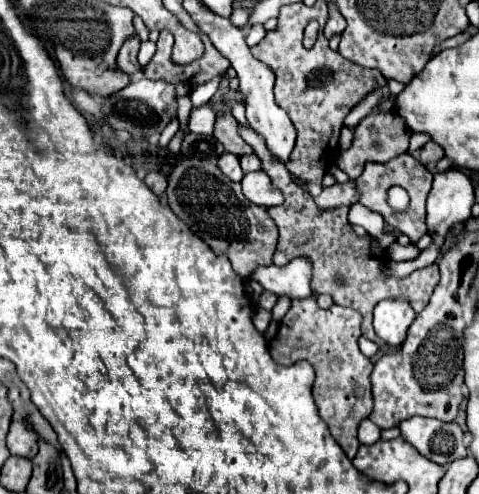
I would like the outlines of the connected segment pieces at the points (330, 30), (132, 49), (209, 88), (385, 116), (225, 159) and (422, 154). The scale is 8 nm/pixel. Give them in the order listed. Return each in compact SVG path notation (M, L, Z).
M330 3L328 9L330 9L330 17L328 17L328 23L324 27L324 35L330 39L334 35L340 35L346 29L346 19L340 15L340 11L336 9L334 3Z
M134 35L130 41L126 41L126 45L118 53L118 67L124 73L130 73L132 77L136 77L140 73L140 69L142 69L138 59L136 59L138 47L140 47L140 39L138 39L138 35Z
M218 75L218 77L214 77L212 81L206 81L204 85L200 85L200 87L192 93L192 105L196 107L196 105L204 105L206 101L210 101L212 95L218 91L222 77L224 77L224 75Z
M372 111L368 117L364 117L360 121L360 125L354 129L354 141L350 145L350 149L346 151L340 151L338 157L336 157L336 165L350 177L350 179L358 179L364 171L364 165L368 161L374 161L374 163L386 163L390 161L392 157L398 157L402 153L408 151L408 143L410 143L410 135L412 131L408 129L408 125L404 125L404 119L390 111L390 113L380 113L380 111Z
M224 153L224 155L218 159L218 167L220 167L222 173L224 173L226 177L230 177L232 181L242 181L242 177L244 177L244 171L242 171L242 167L240 167L240 159L238 159L238 155L234 155L234 153Z
M428 141L420 151L418 151L418 159L422 163L428 163L428 161L440 161L444 157L444 149L434 143L434 141Z

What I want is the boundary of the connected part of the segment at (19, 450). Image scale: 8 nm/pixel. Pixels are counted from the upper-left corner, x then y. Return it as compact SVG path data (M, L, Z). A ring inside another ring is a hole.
M14 417L6 437L6 445L12 455L32 459L38 453L38 435L32 429L28 429L20 417Z

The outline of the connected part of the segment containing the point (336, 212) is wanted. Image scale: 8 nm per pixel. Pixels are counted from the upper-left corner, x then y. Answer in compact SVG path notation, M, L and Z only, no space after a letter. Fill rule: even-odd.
M238 123L238 135L254 147L254 153L262 157L262 171L266 171L272 179L272 185L280 187L286 201L280 207L270 207L268 213L274 219L280 239L278 239L278 249L274 253L274 265L284 267L296 257L306 257L312 263L312 281L310 287L316 295L328 293L334 297L336 305L344 307L354 307L362 313L364 323L362 323L362 335L370 341L380 343L380 339L374 333L372 327L372 309L376 307L378 301L382 299L394 299L394 297L408 297L408 301L414 303L428 303L434 287L440 281L440 271L438 265L430 265L426 269L418 269L410 273L404 279L398 279L394 275L384 275L382 269L388 261L386 249L378 243L376 237L366 235L358 237L348 223L348 207L334 207L334 209L320 209L314 201L314 197L294 179L290 177L288 169L280 159L276 159L270 149L266 147L266 141L250 127L244 127ZM338 279L344 279L346 285L338 285Z

